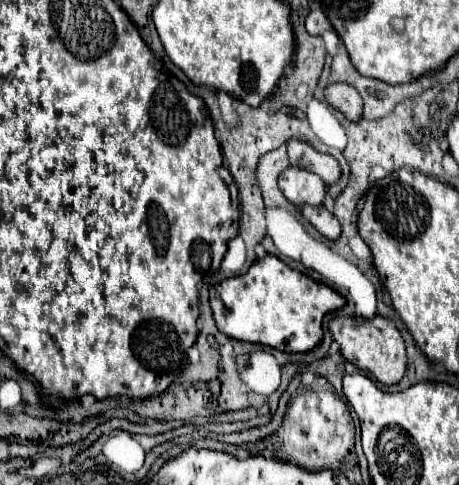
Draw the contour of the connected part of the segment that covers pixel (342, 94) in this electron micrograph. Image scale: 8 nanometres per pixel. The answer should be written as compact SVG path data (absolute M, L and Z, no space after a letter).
M332 82L324 94L326 94L326 100L336 110L340 110L348 120L356 122L362 118L362 98L350 84Z

